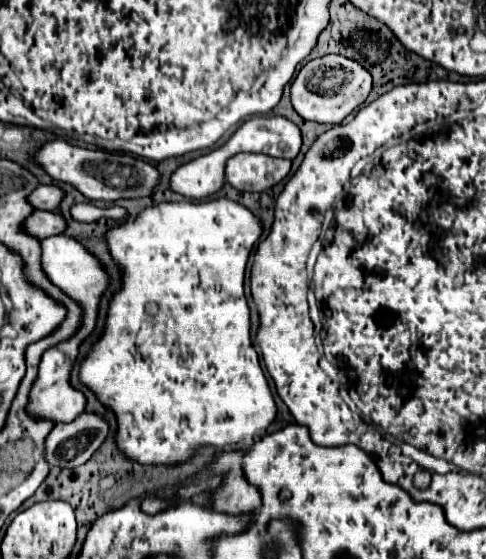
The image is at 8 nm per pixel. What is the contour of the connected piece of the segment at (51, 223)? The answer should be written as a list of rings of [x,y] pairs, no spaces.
[[[34,210],[22,224],[20,228],[28,234],[34,236],[38,240],[54,236],[54,234],[62,234],[66,230],[66,220],[56,214],[56,212],[44,212],[44,210]]]

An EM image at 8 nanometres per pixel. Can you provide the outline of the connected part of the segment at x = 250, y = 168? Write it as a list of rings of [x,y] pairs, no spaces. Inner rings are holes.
[[[236,154],[226,162],[226,182],[244,192],[264,192],[290,172],[290,160],[266,154]]]

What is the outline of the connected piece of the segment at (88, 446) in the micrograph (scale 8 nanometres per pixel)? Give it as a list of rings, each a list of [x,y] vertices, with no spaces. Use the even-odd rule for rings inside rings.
[[[82,412],[72,424],[56,424],[46,436],[46,462],[60,468],[84,464],[108,436],[108,424],[98,414]]]

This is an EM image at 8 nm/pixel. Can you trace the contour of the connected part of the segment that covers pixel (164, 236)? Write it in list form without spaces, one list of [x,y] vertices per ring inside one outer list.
[[[216,198],[216,200],[200,200],[200,202],[160,202],[156,206],[144,208],[138,216],[128,216],[126,220],[118,222],[106,232],[106,244],[110,250],[110,256],[118,264],[122,272],[122,286],[108,304],[108,316],[104,324],[102,336],[92,344],[86,358],[80,362],[80,382],[90,388],[96,398],[114,412],[118,430],[114,434],[116,448],[126,460],[134,460],[144,466],[176,466],[190,460],[198,448],[202,446],[214,446],[222,448],[228,444],[238,444],[246,436],[256,436],[258,432],[264,432],[274,420],[276,420],[276,402],[272,398],[270,386],[264,378],[264,372],[258,362],[258,354],[250,340],[250,308],[244,294],[244,272],[248,264],[248,254],[252,252],[252,246],[262,236],[262,222],[256,214],[252,214],[246,206],[228,200],[228,198]]]

